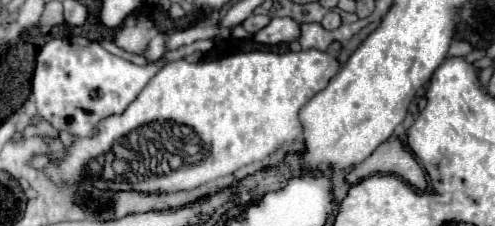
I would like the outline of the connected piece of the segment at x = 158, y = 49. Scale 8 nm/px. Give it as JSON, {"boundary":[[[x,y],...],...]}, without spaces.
{"boundary":[[[158,32],[158,34],[154,34],[154,36],[150,38],[150,46],[148,46],[148,50],[146,50],[146,58],[148,58],[148,60],[158,60],[158,58],[162,58],[162,54],[166,52],[166,36],[168,36],[168,34]]]}

